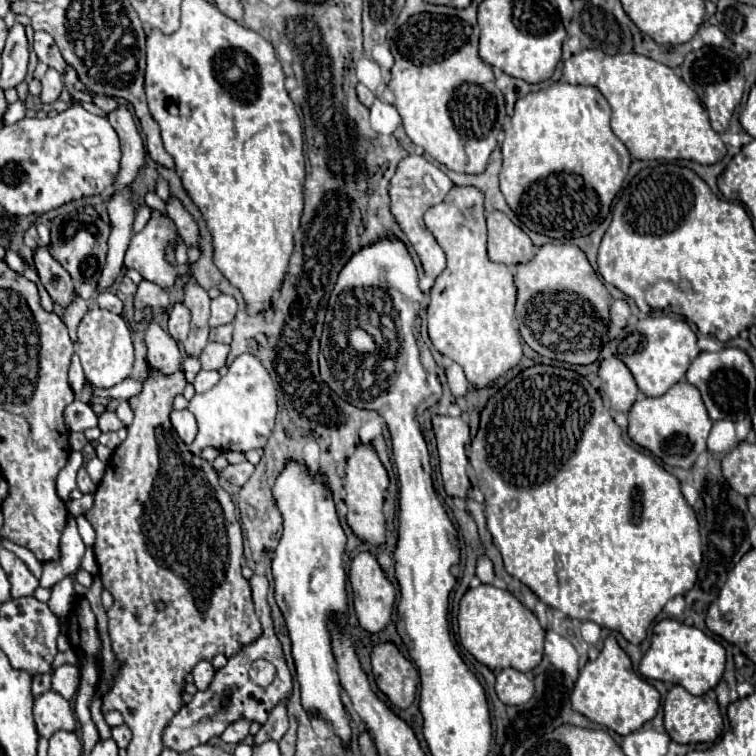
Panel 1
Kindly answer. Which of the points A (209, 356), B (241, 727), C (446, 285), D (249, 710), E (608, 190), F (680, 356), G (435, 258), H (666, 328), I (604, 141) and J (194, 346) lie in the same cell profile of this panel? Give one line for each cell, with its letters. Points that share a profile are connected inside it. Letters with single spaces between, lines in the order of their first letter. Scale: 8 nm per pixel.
A
B
C
D
E I
F H
G
J

